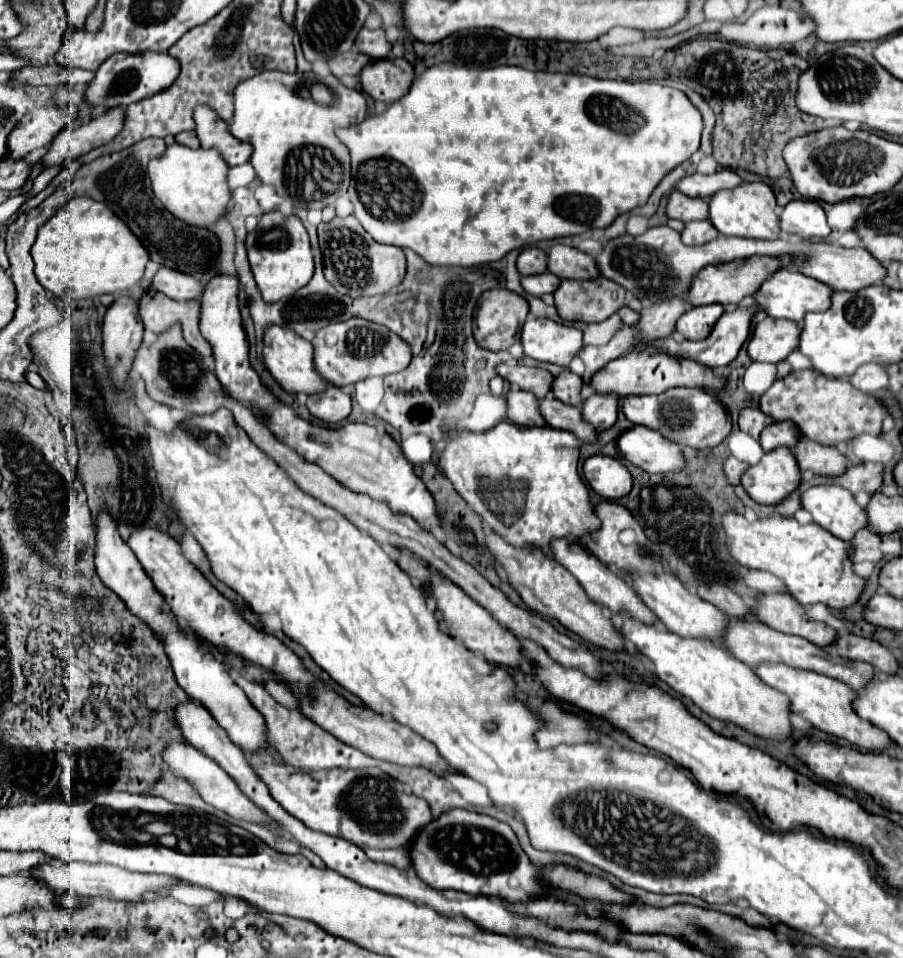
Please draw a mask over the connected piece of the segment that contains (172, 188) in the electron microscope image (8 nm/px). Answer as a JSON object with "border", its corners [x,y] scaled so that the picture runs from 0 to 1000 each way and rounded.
{"border":[[[203,150],[185,152],[185,159],[165,167],[163,175],[167,194],[178,213],[198,230],[212,236],[234,236],[249,221],[256,200],[251,194],[251,171],[240,157],[207,154]]]}

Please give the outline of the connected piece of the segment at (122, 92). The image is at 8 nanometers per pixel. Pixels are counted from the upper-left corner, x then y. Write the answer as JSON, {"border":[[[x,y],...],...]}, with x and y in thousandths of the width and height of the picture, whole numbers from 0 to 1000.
{"border":[[[156,54],[156,56],[125,56],[110,69],[105,81],[94,92],[94,106],[103,115],[123,115],[123,113],[138,113],[156,102],[165,102],[165,98],[174,98],[189,90],[189,86],[198,77],[198,67],[185,54]]]}

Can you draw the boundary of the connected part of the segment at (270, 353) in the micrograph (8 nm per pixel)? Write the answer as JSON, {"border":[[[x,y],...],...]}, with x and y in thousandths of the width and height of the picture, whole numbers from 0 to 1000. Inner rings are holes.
{"border":[[[307,338],[293,340],[291,349],[291,376],[296,386],[305,392],[305,397],[318,407],[318,409],[336,409],[336,411],[349,411],[362,405],[360,397],[349,388],[347,384],[347,361],[344,357],[336,355],[331,349],[324,349],[324,344]]]}

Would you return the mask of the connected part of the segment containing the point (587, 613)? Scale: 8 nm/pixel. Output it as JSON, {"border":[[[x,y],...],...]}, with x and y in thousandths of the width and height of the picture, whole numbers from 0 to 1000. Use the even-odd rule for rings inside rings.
{"border":[[[550,555],[537,557],[537,570],[546,578],[548,589],[555,597],[555,603],[561,605],[575,618],[575,622],[579,624],[584,635],[588,635],[590,639],[595,639],[599,643],[619,647],[628,658],[641,662],[643,666],[648,666],[666,676],[688,678],[692,674],[688,662],[683,660],[677,645],[668,639],[668,635],[657,630],[650,624],[648,616],[641,612],[641,608],[619,587],[615,587],[610,580],[606,580],[599,572],[592,572],[592,570],[573,572],[568,568],[559,566],[559,562],[555,562]]]}

